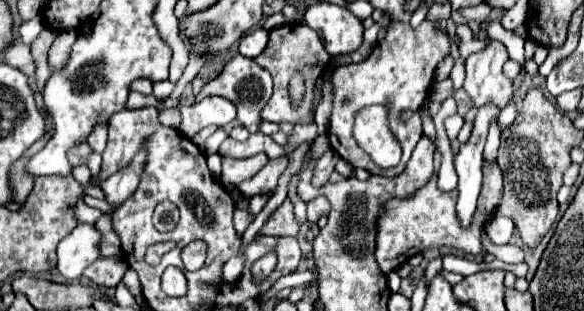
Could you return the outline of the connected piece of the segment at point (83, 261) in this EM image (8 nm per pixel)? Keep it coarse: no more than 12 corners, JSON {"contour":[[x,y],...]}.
{"contour":[[81,224],[59,242],[57,270],[75,282],[97,256],[99,232]]}

